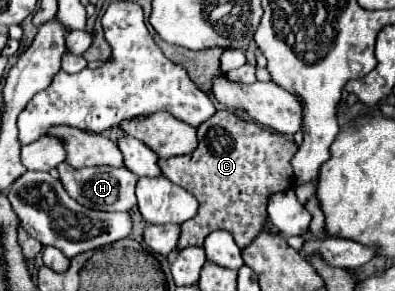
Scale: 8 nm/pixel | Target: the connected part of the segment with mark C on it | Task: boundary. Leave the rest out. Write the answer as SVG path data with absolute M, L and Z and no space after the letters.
M220 109L206 119L206 123L198 127L198 147L192 153L160 159L164 177L192 193L200 203L198 215L182 223L178 251L190 245L202 245L206 235L216 229L230 231L240 249L248 247L262 231L270 195L290 189L290 159L296 149L296 143L284 135L258 123L244 121L228 109Z

